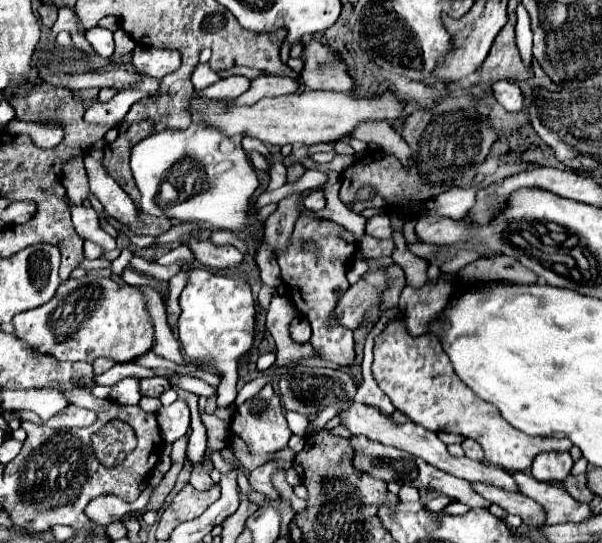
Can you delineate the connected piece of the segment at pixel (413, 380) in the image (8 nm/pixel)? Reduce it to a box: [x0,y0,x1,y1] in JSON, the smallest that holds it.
[373,315,569,471]

